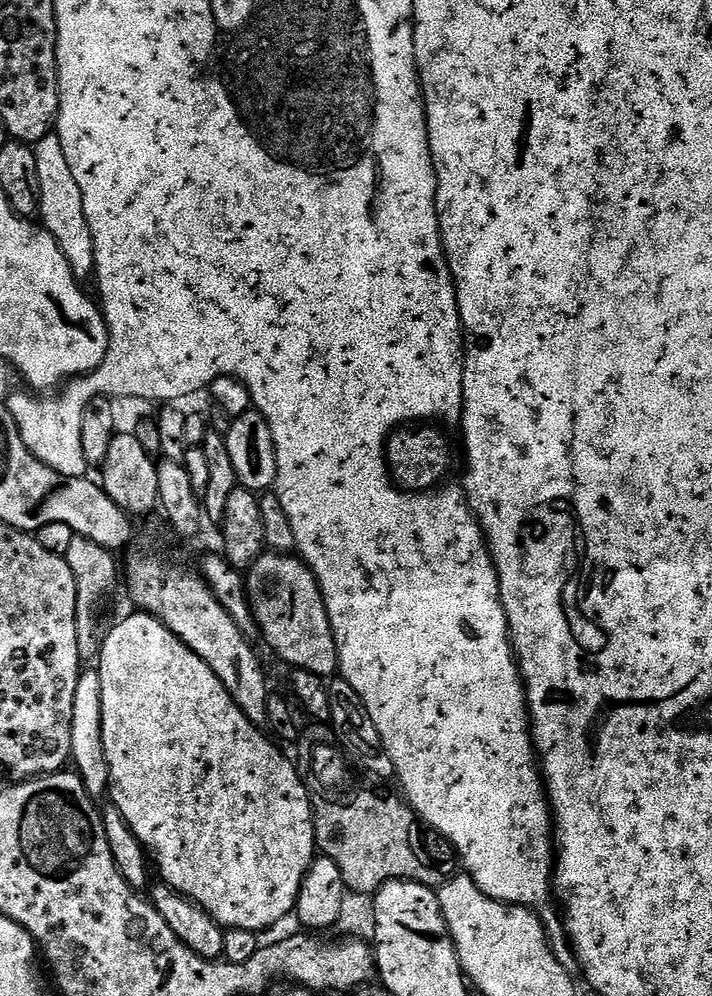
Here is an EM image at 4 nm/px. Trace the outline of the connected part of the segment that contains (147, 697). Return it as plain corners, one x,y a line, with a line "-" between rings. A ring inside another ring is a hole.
143,610
133,611
133,616
120,620
103,637
99,645
98,663
100,662
100,701
102,746
105,748
105,758
109,766
109,782
107,795
110,803
122,810
122,818
130,826
138,838
140,845
154,857
154,868
160,871
159,879
171,886
176,892
182,893
187,900
192,900
199,908
206,910
214,922
227,930
252,931
263,934
267,928
275,926
279,920
293,915
296,899
309,866
318,855
316,846
316,831
312,821
312,799
304,789
304,783
296,772
295,763
288,760
275,748
267,735
263,736
261,729
248,720
246,714
232,701
226,686
177,638
172,631
156,616
150,616

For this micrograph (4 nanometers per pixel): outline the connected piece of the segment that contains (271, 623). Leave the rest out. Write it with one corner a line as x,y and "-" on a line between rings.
265,550
260,557
249,564
246,569
246,591
248,593
248,609
256,622
259,635
264,635
268,648
280,660
285,660
292,668
310,670
310,674
321,678
331,678
337,675
336,643
330,626
330,618
326,614
324,592
316,581
316,573
308,567
299,555
285,554

